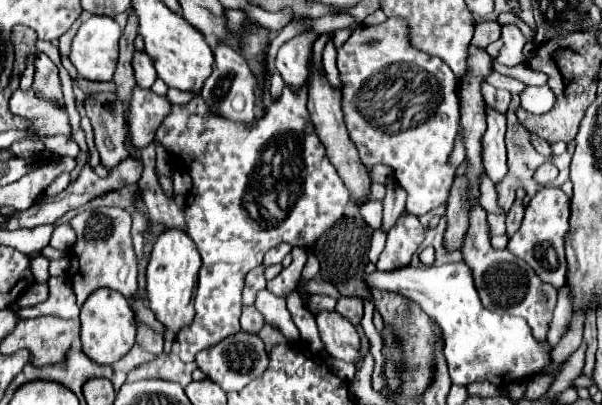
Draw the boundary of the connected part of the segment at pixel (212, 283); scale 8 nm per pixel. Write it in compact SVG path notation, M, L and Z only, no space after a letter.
M309 82L303 84L297 92L285 84L279 98L267 108L265 116L253 128L247 124L229 122L225 118L213 118L205 102L195 96L187 106L173 106L157 130L155 140L159 140L169 154L189 158L187 170L193 178L193 188L185 200L185 232L195 242L203 260L195 294L197 314L191 326L183 328L177 338L181 344L179 358L183 362L193 362L199 350L205 350L239 332L241 292L245 276L251 268L263 262L263 254L267 250L281 242L307 248L343 216L343 210L349 202L349 192L337 170L325 158L325 148L321 148L321 142L313 130L307 110L307 92Z

